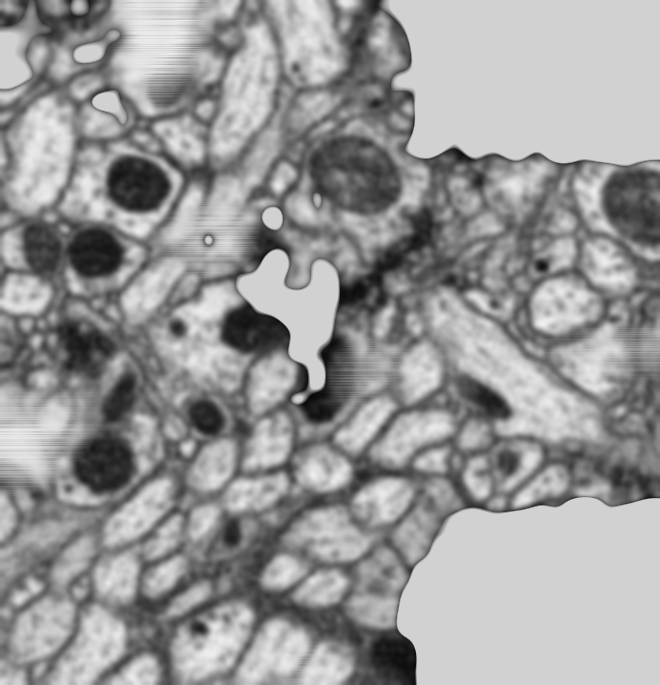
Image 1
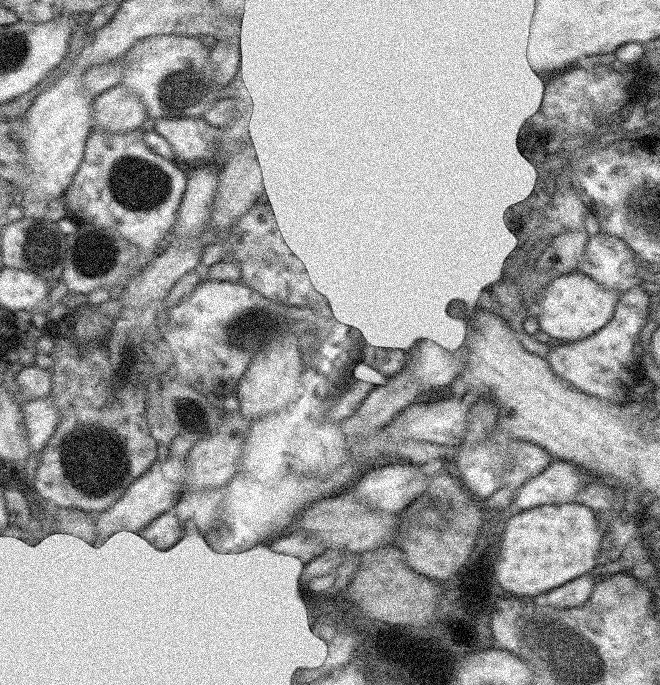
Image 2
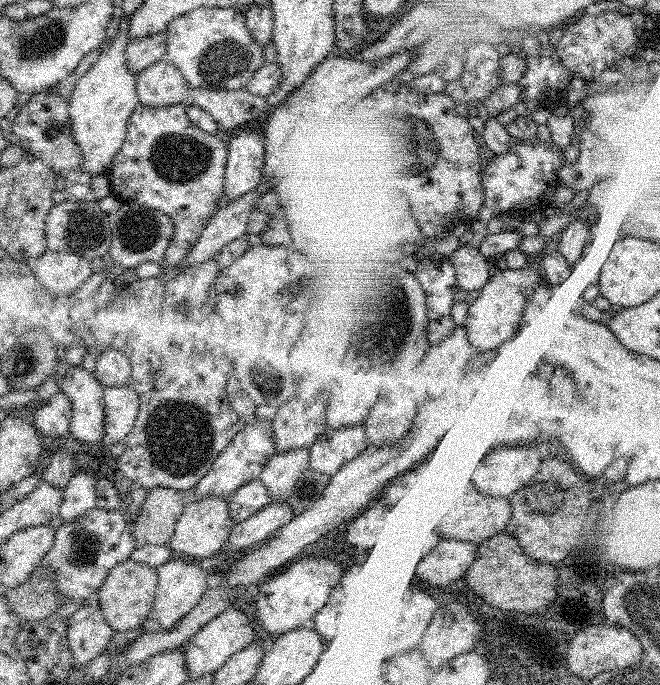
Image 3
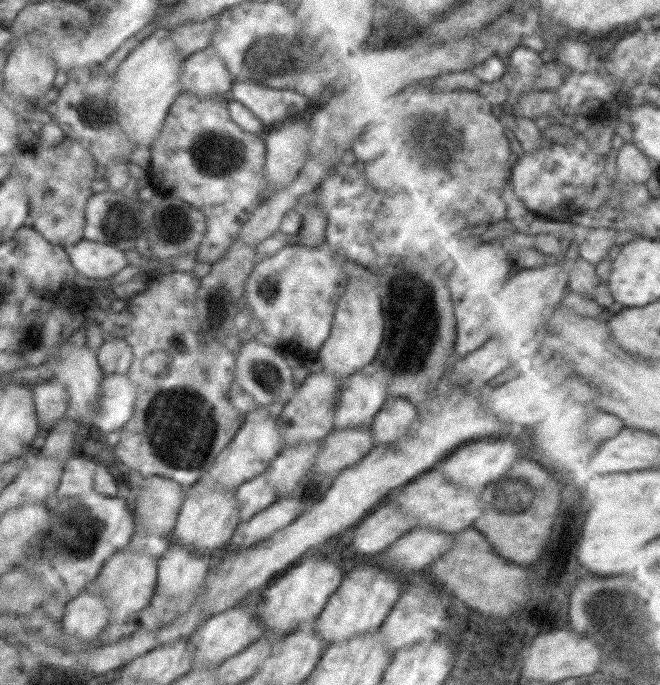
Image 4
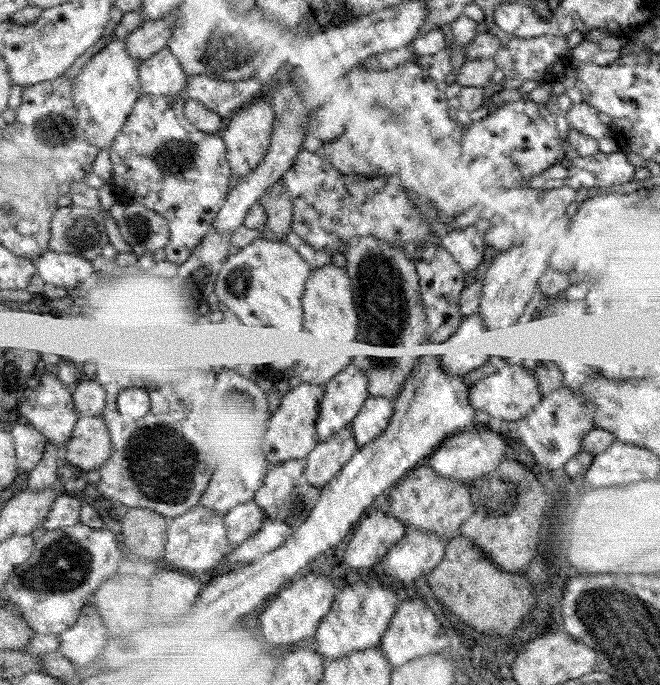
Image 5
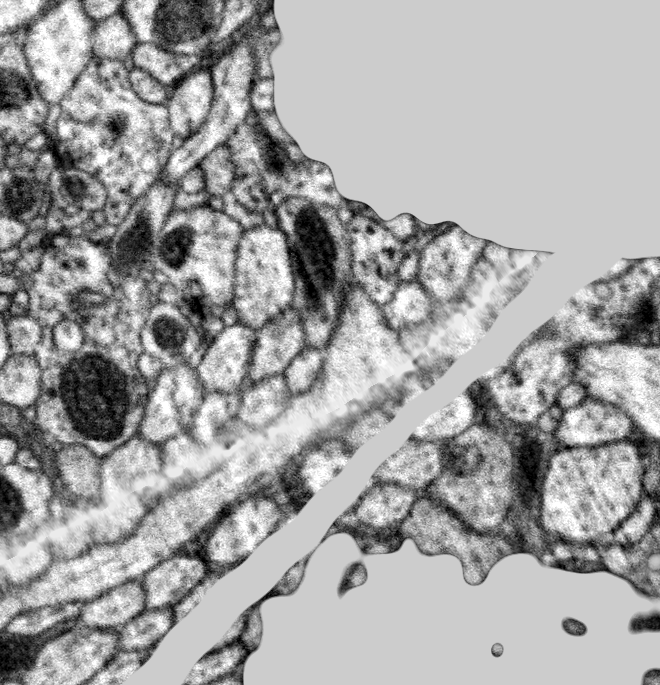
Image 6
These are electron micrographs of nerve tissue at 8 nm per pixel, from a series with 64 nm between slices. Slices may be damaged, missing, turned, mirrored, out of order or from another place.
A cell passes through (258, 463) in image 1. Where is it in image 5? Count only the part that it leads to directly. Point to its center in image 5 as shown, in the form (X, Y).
(344, 397)

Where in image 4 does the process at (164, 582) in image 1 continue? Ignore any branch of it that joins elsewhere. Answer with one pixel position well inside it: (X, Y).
(254, 531)

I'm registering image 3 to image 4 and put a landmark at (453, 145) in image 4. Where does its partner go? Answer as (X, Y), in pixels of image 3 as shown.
(422, 149)

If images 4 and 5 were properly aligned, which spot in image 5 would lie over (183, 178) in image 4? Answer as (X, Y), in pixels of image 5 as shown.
(145, 185)

